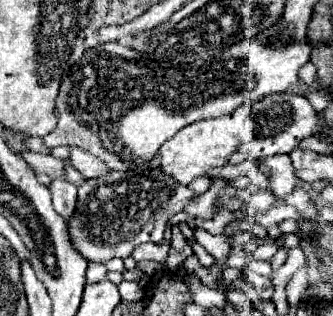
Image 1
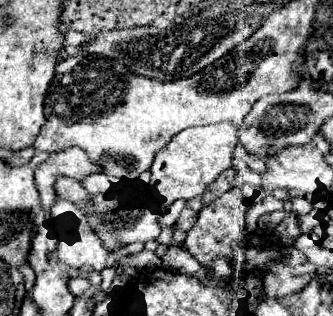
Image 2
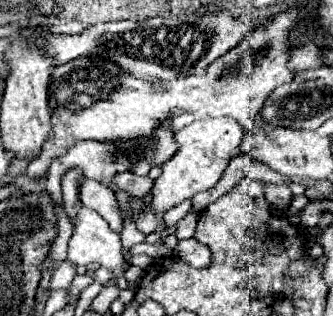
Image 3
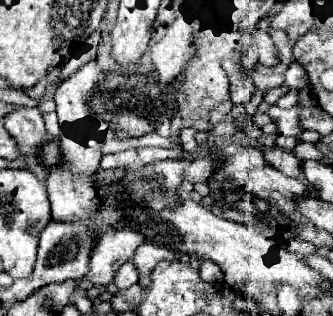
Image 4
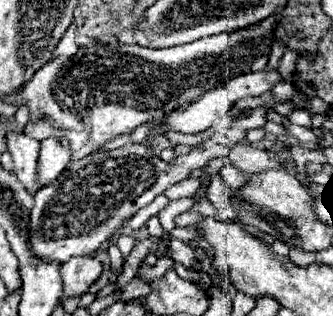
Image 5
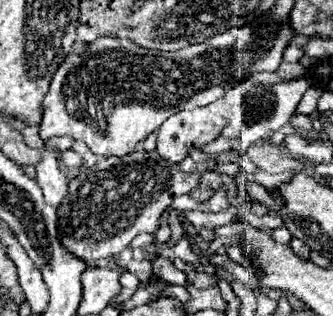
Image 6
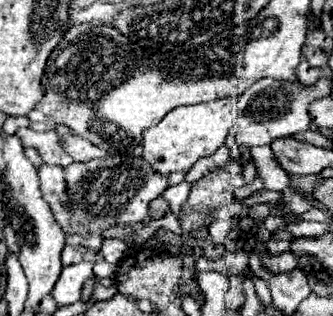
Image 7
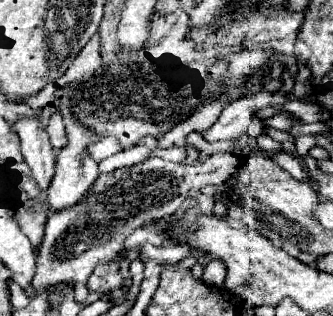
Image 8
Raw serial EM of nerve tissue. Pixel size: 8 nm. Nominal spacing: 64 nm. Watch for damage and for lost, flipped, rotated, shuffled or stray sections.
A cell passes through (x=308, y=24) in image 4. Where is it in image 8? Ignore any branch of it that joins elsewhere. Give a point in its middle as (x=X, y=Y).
(x=299, y=0)

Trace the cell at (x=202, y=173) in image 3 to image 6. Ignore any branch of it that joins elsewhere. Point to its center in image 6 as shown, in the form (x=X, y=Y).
(x=183, y=132)

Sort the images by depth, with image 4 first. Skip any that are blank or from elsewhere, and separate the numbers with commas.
4, 8, 5, 6, 1, 7, 2, 3

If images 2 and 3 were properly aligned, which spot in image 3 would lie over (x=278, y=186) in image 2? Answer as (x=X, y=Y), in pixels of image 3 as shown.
(x=287, y=177)

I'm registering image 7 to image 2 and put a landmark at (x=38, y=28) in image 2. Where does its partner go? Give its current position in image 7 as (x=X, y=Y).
(x=37, y=0)

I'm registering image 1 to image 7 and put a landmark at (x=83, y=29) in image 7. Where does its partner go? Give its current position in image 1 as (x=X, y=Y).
(x=92, y=50)

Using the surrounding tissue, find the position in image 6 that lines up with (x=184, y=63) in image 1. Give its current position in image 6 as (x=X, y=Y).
(x=173, y=51)

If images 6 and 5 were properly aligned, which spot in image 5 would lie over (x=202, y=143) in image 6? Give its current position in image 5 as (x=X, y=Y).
(x=187, y=143)

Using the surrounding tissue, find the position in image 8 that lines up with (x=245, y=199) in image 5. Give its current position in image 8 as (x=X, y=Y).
(x=267, y=213)

